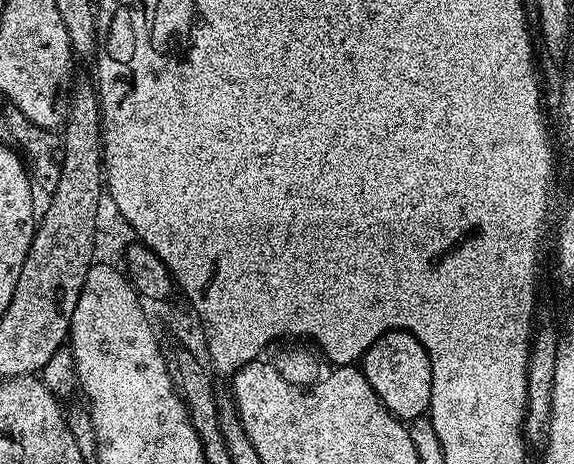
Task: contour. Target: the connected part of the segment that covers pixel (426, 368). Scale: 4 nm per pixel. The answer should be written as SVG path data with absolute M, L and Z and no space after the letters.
M388 329L364 354L362 369L366 380L370 380L370 388L378 392L378 400L395 418L411 420L429 413L433 375L430 356L410 332Z

